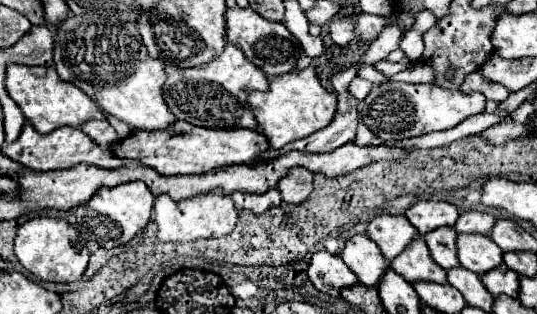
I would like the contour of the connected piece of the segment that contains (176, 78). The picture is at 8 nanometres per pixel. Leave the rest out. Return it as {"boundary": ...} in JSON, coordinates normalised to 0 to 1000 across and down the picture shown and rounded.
{"boundary":[[[421,140],[417,166],[399,191],[391,191],[387,204],[361,217],[313,210],[309,242],[313,248],[302,274],[302,293],[317,357],[331,382],[346,382],[361,401],[402,408],[402,414],[428,414],[428,408],[480,414],[480,395],[458,325],[458,306],[469,287],[495,287],[499,248],[484,217],[477,217],[466,191],[458,191],[451,159],[439,153],[436,140]]]}

